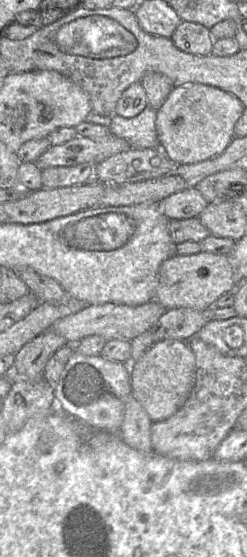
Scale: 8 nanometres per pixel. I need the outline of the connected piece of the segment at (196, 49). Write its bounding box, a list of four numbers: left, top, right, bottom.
[171,21,214,56]

